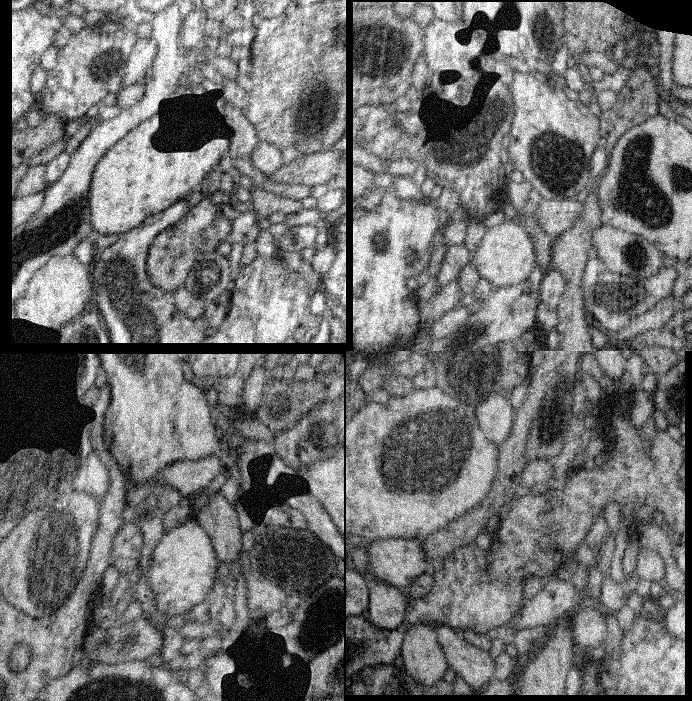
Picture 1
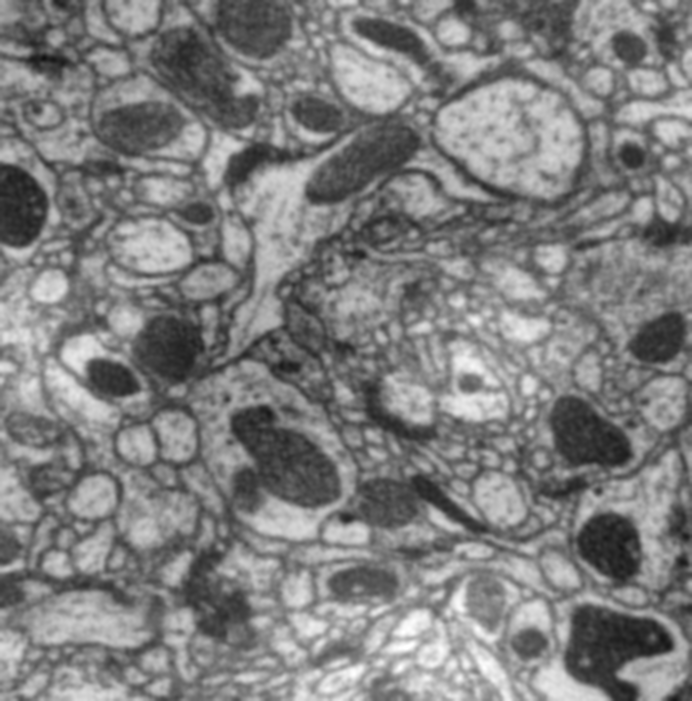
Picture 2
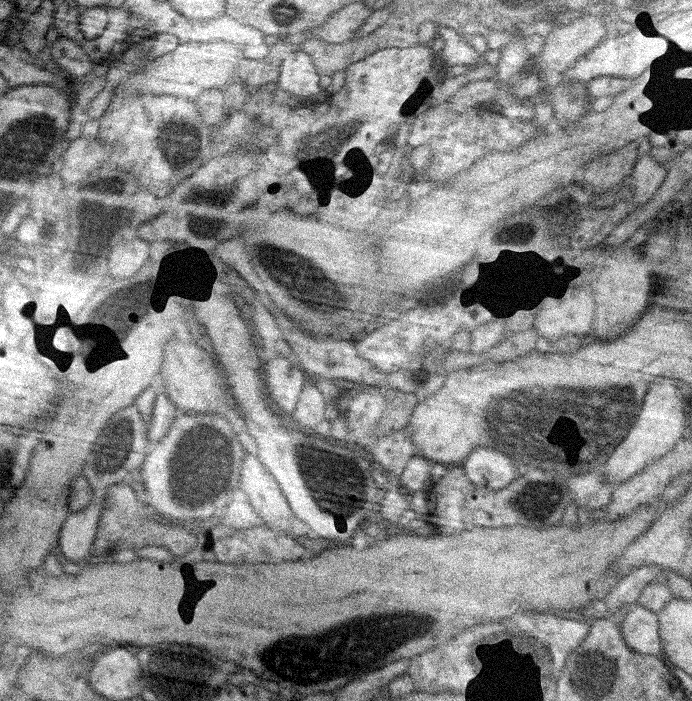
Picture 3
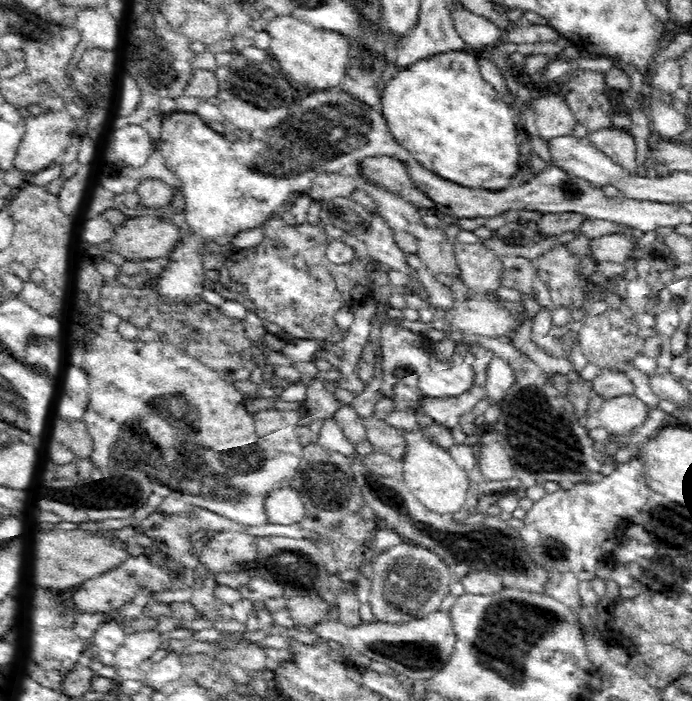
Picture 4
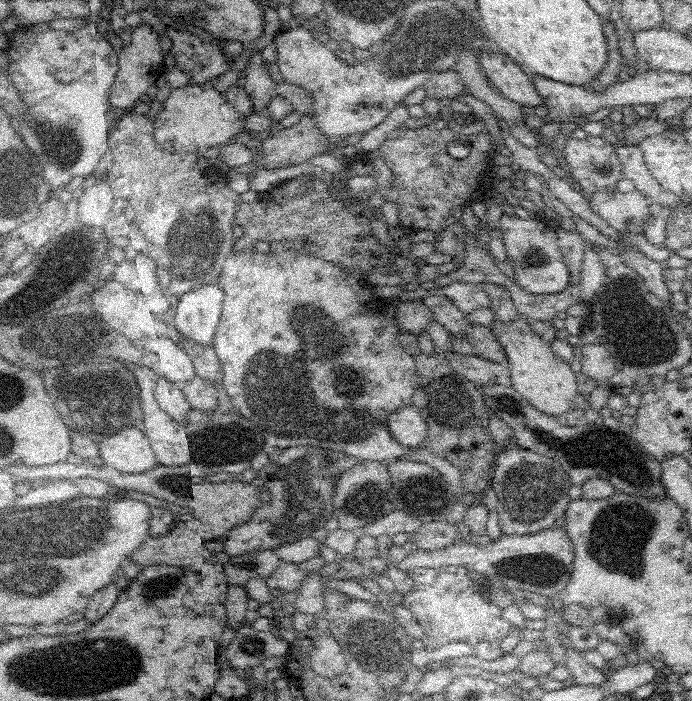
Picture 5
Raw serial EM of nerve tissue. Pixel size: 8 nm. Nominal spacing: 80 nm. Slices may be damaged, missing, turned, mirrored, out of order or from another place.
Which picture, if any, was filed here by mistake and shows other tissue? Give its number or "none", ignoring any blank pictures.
3

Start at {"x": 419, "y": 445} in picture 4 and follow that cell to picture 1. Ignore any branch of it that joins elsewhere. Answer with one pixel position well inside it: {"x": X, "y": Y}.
{"x": 506, "y": 254}

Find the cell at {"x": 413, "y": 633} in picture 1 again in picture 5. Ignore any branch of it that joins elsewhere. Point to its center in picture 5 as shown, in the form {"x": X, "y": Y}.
{"x": 130, "y": 451}

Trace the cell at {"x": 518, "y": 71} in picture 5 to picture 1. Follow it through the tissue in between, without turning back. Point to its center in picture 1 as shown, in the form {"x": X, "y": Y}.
{"x": 175, "y": 249}

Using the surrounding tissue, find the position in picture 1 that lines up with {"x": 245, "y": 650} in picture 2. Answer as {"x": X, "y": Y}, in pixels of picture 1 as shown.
{"x": 584, "y": 526}

